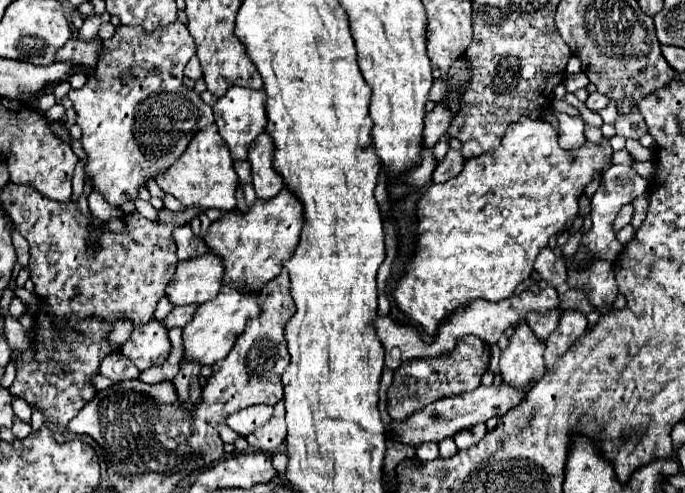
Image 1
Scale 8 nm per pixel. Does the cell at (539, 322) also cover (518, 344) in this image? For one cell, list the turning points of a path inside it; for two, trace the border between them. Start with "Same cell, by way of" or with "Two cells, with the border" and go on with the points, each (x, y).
Two cells, with the border (525, 318), (532, 332), (545, 342)

